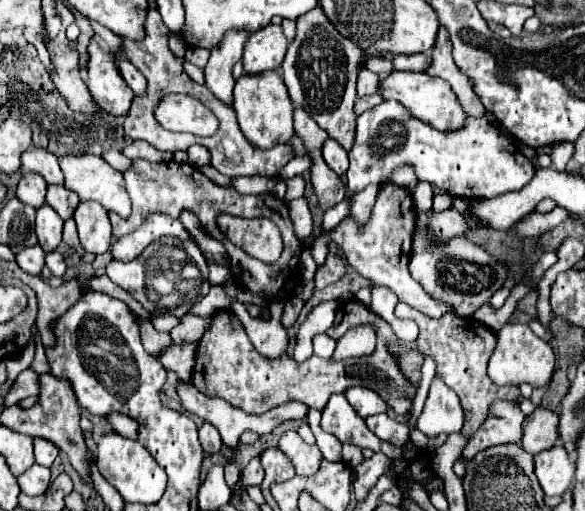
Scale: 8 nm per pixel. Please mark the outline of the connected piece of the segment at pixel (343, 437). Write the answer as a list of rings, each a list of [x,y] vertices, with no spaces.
[[[334,394],[324,412],[322,412],[322,422],[320,422],[322,430],[336,436],[342,444],[354,444],[360,448],[372,448],[374,452],[383,452],[391,460],[402,458],[402,449],[389,442],[378,440],[368,426],[364,424],[364,420],[352,410],[352,406],[348,404],[348,400],[344,398],[344,394]]]

